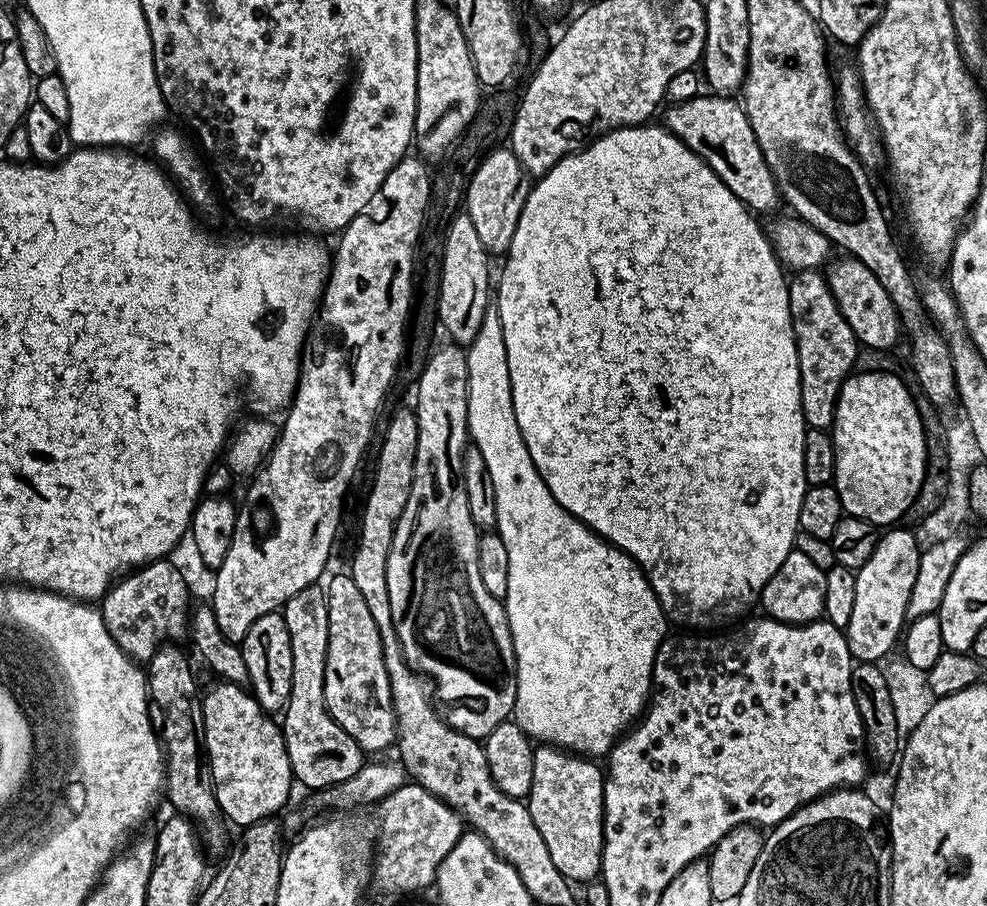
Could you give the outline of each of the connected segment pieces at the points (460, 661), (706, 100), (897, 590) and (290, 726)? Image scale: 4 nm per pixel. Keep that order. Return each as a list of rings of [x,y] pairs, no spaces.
[[[444,342],[439,348],[440,345],[429,355],[420,379],[414,384],[414,411],[418,422],[414,478],[410,482],[406,510],[402,510],[402,518],[398,518],[394,530],[390,558],[386,562],[386,590],[390,594],[392,625],[406,662],[430,681],[444,721],[454,731],[483,741],[494,726],[513,715],[516,706],[516,655],[503,603],[487,592],[486,586],[482,586],[482,577],[478,575],[478,529],[470,518],[466,490],[454,467],[459,465],[470,440],[466,352],[461,345],[451,342]]]
[[[701,94],[681,104],[672,104],[662,119],[663,127],[704,159],[710,170],[714,170],[714,174],[718,174],[718,178],[722,178],[753,213],[772,212],[782,204],[780,187],[772,177],[743,107],[732,100],[735,99],[724,94]]]
[[[892,526],[887,529],[881,535],[878,543],[874,546],[874,554],[870,554],[870,558],[866,558],[866,562],[861,568],[855,569],[856,573],[856,585],[854,586],[854,611],[850,614],[850,622],[846,629],[846,635],[848,638],[848,649],[852,655],[853,661],[856,662],[880,662],[883,661],[883,656],[891,650],[892,647],[897,647],[898,641],[902,636],[902,629],[905,627],[906,621],[904,615],[906,614],[906,602],[910,598],[910,590],[914,587],[914,577],[918,574],[918,562],[920,561],[920,553],[922,551],[922,544],[916,541],[916,536],[912,532],[907,532],[906,529],[900,528],[904,526]]]
[[[319,583],[310,585],[306,590],[298,590],[294,598],[286,601],[282,609],[286,630],[290,630],[290,650],[294,654],[294,674],[290,686],[290,698],[282,713],[282,731],[286,742],[286,754],[290,754],[292,775],[297,785],[305,784],[308,790],[329,788],[346,778],[354,778],[358,770],[366,763],[363,748],[334,722],[334,718],[324,705],[324,679],[326,678],[326,650],[328,649],[328,598],[325,589]]]

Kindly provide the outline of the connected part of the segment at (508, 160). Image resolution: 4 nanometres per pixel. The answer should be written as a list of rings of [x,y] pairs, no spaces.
[[[497,147],[477,163],[472,180],[468,183],[466,214],[470,222],[474,222],[474,230],[478,233],[485,252],[507,253],[514,238],[514,226],[518,226],[522,206],[528,197],[529,187],[529,177],[520,165],[518,157],[512,153],[511,147]]]

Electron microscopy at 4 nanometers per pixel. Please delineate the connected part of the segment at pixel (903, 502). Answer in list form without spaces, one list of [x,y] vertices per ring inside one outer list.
[[[860,372],[849,375],[840,388],[840,397],[836,400],[836,416],[832,419],[830,435],[834,442],[836,451],[836,474],[834,483],[838,490],[838,498],[842,502],[845,513],[849,516],[857,516],[863,520],[869,520],[871,524],[877,526],[892,526],[908,512],[908,507],[916,500],[916,495],[920,492],[920,487],[924,484],[924,471],[928,468],[928,440],[924,437],[924,420],[920,417],[920,412],[916,409],[916,400],[912,397],[912,392],[895,376],[892,372]]]

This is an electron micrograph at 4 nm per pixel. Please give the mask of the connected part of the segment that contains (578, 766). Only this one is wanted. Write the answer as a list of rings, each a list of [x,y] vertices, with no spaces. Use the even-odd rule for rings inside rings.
[[[540,746],[534,751],[534,782],[530,782],[530,794],[526,803],[534,826],[542,833],[546,847],[550,849],[550,859],[554,866],[569,882],[584,880],[592,882],[600,876],[602,846],[604,845],[604,778],[605,769],[600,768],[595,759],[577,756],[555,746]]]

